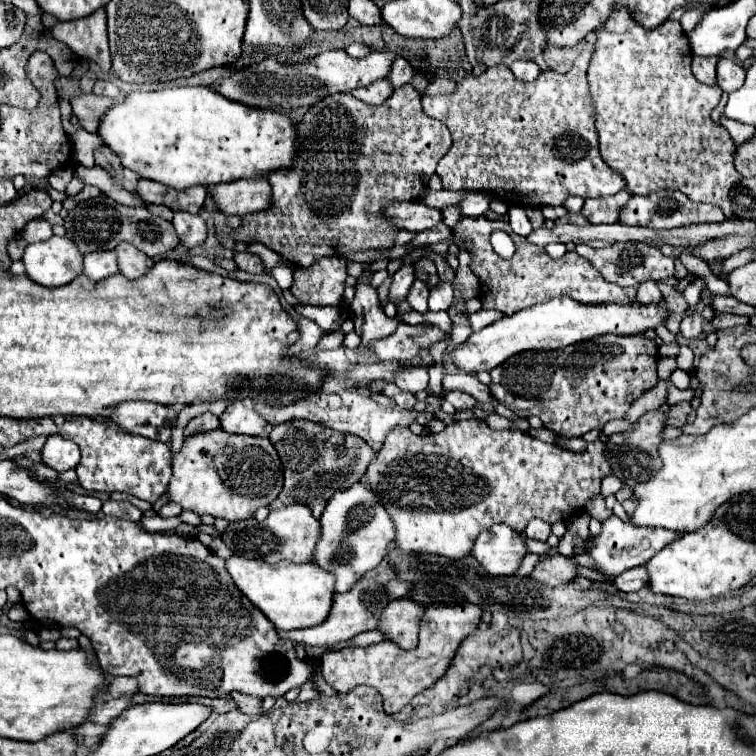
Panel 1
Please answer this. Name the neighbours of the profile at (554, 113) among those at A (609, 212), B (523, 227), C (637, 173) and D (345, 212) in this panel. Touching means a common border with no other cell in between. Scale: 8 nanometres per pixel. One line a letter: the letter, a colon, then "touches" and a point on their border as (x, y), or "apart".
A: touches (605, 196)
B: touches (517, 206)
C: touches (595, 119)
D: touches (440, 122)

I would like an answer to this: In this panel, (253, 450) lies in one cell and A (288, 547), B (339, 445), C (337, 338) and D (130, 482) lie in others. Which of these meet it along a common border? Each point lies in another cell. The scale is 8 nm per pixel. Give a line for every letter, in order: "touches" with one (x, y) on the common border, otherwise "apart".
A: touches (242, 519)
B: touches (280, 462)
C: apart
D: touches (171, 472)

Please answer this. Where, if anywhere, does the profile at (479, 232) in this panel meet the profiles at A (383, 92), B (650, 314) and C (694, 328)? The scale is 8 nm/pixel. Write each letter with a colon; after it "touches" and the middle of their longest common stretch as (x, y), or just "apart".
A: apart
B: touches (570, 298)
C: apart

